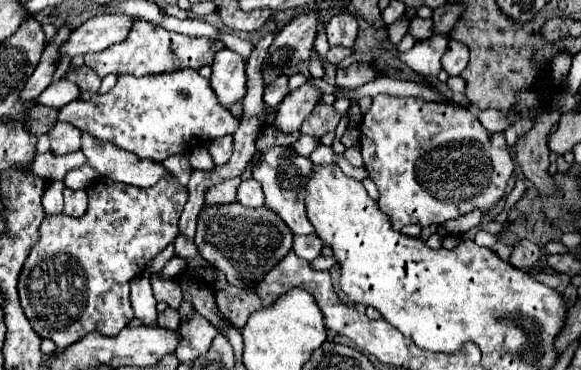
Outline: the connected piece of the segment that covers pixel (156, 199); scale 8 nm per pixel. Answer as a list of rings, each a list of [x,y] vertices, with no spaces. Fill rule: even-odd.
[[[102,177],[88,187],[88,211],[82,217],[76,219],[64,213],[48,215],[40,227],[40,241],[32,247],[18,279],[20,301],[32,329],[36,329],[42,339],[52,339],[58,349],[74,345],[92,331],[100,335],[120,333],[134,317],[130,305],[130,281],[144,271],[146,263],[154,255],[174,241],[178,235],[178,219],[186,201],[188,191],[176,177],[164,177],[164,181],[158,181],[158,185],[148,189],[120,185],[118,181]]]

